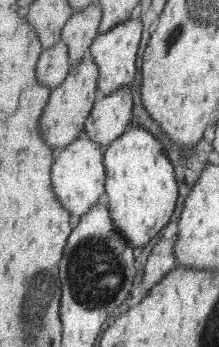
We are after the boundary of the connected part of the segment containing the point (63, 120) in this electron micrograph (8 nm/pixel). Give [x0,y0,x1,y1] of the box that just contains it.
[41,53,100,154]

